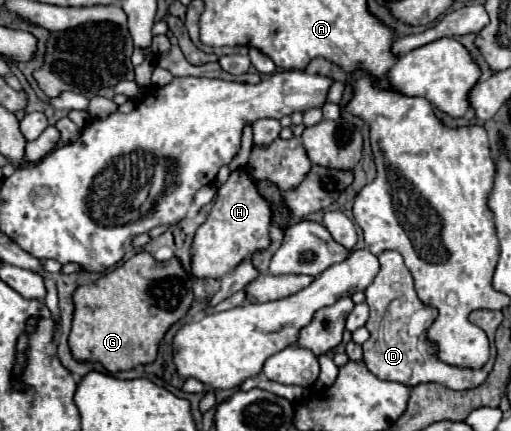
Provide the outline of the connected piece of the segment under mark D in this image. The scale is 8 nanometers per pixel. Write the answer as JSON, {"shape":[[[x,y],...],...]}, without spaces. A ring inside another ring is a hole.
{"shape":[[[383,252],[383,254],[379,254],[379,262],[381,262],[381,270],[375,276],[373,284],[365,290],[367,304],[371,308],[371,316],[365,324],[365,328],[371,332],[371,338],[363,344],[363,360],[365,360],[367,368],[381,380],[401,382],[409,388],[415,386],[415,384],[421,384],[421,382],[439,382],[439,384],[445,384],[453,390],[467,390],[467,388],[479,386],[487,378],[487,374],[491,370],[491,364],[485,364],[483,368],[461,368],[461,366],[453,366],[453,364],[447,364],[447,362],[439,360],[437,346],[433,342],[429,342],[429,338],[427,338],[429,322],[425,324],[427,316],[431,316],[431,324],[433,324],[433,320],[437,318],[437,310],[433,306],[425,306],[417,300],[411,272],[403,264],[403,258],[401,258],[399,252]],[[403,298],[415,304],[415,312],[411,314],[411,318],[399,318],[397,316],[397,314],[413,310],[413,306],[407,306]],[[389,302],[391,302],[391,306],[389,306]],[[397,304],[399,304],[399,310],[397,310]],[[423,324],[425,324],[425,330],[421,332],[421,336],[413,338],[409,334],[409,326],[417,332],[417,328],[423,326]]]}

